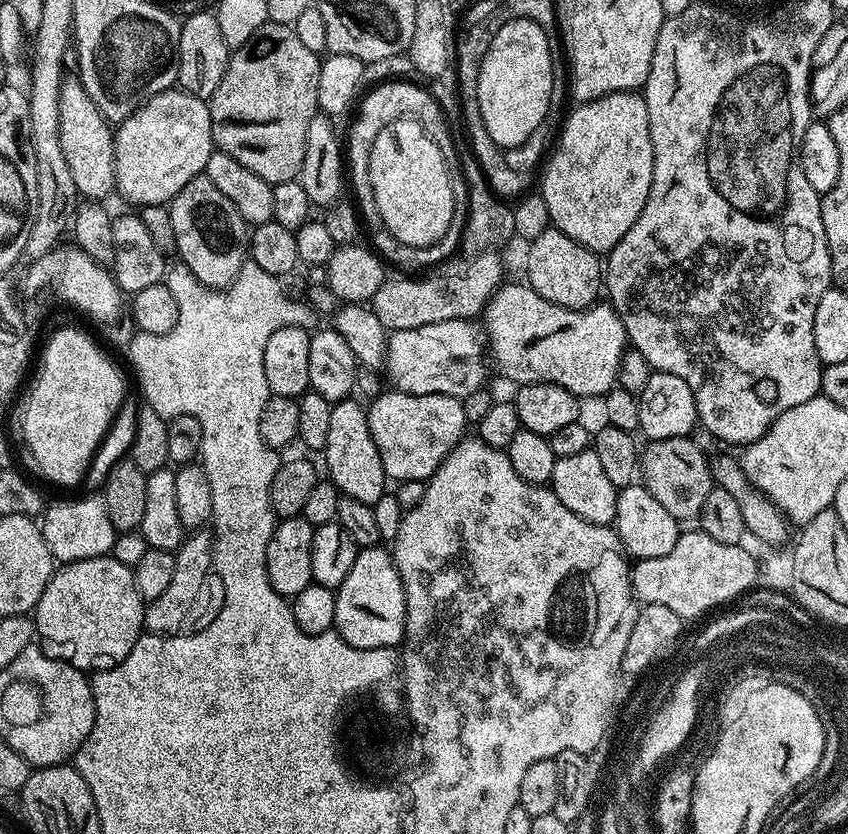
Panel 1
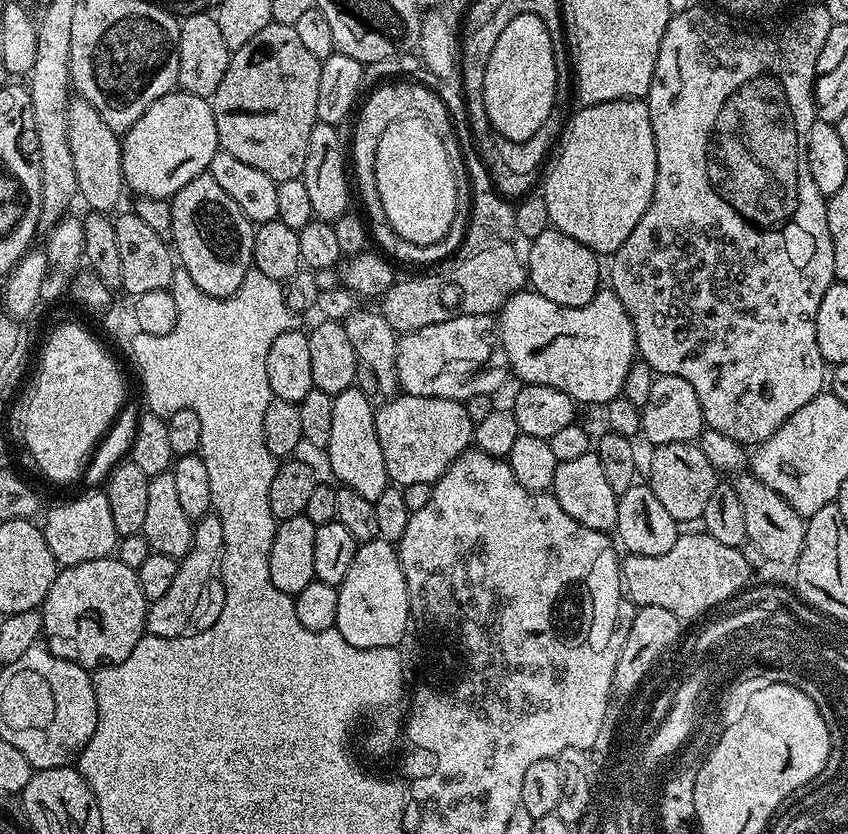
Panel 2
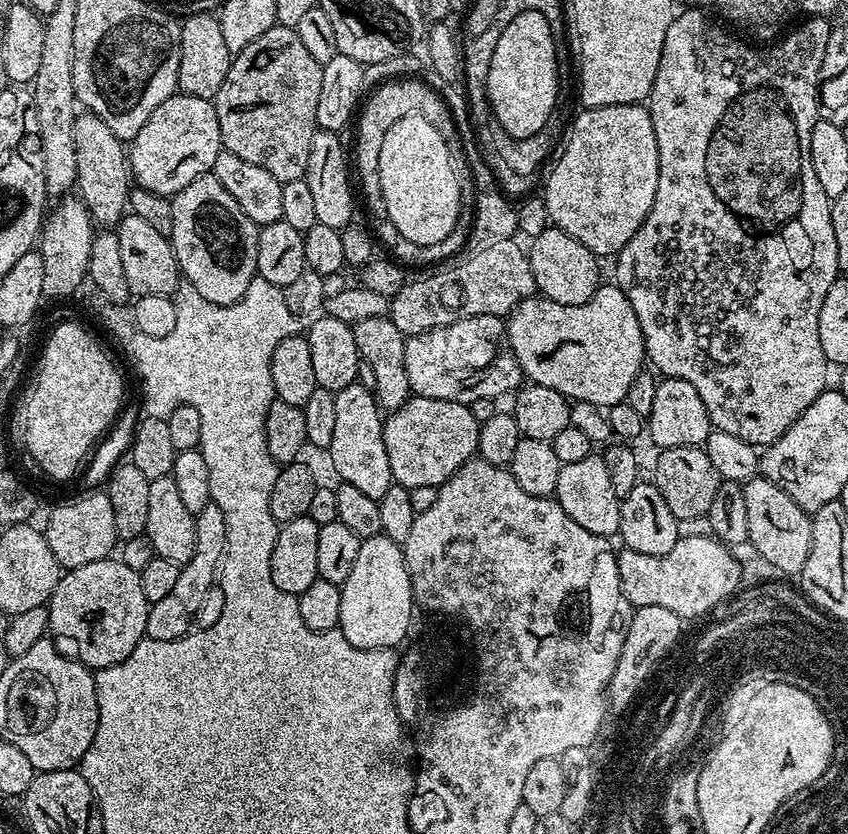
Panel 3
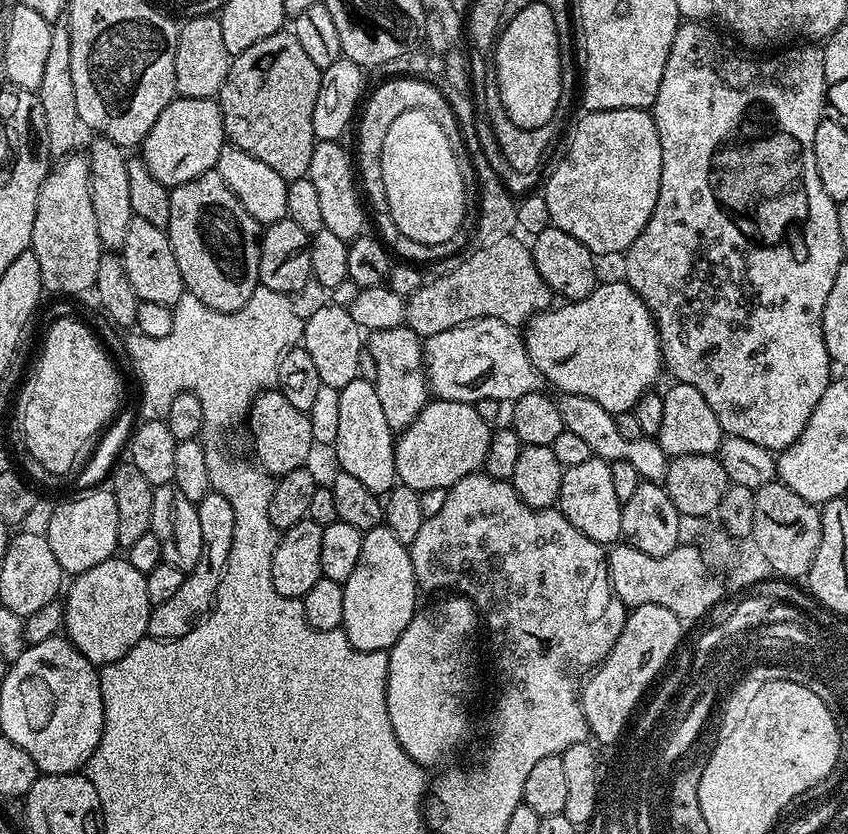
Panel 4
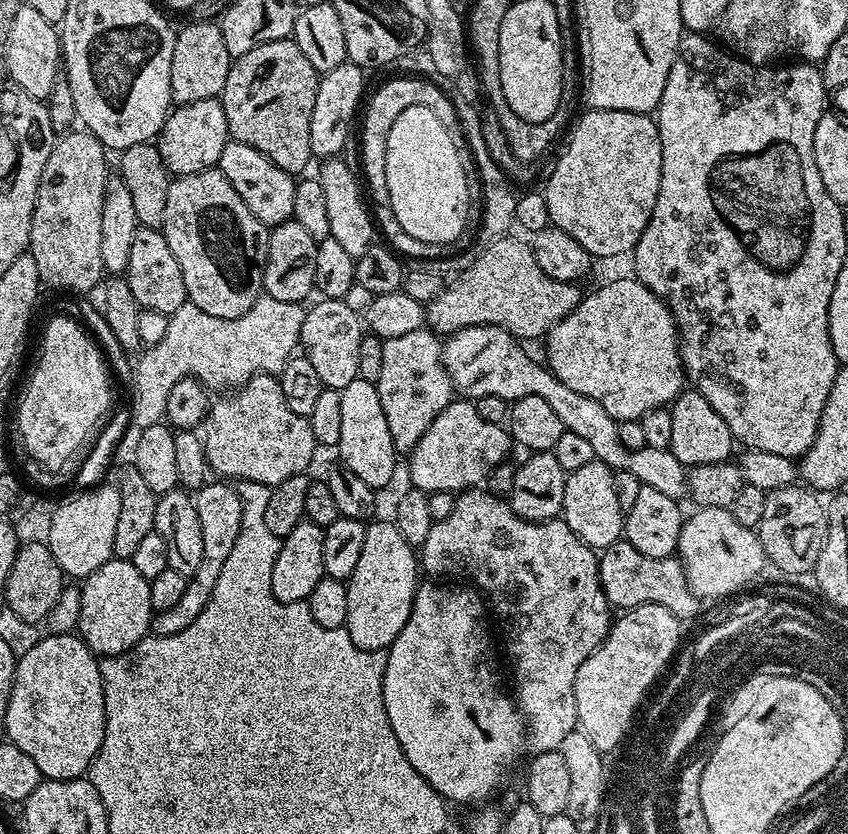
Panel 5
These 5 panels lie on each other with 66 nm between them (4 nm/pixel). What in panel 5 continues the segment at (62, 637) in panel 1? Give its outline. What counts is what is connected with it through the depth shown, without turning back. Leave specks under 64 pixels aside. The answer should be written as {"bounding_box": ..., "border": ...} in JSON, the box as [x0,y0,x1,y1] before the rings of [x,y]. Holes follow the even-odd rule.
{"bounding_box":[78,559,154,658],"border":[[[111,559],[94,574],[83,577],[79,585],[82,594],[82,614],[78,635],[90,651],[100,658],[120,658],[131,653],[139,640],[149,635],[154,615],[150,606],[150,586],[131,560]]]}

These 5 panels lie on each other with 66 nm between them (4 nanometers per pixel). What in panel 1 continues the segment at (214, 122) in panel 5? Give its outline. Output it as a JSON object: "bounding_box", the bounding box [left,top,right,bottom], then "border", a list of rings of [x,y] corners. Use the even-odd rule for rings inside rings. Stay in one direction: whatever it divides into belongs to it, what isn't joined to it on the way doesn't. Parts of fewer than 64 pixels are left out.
{"bounding_box":[114,90,214,206],"border":[[[183,90],[150,97],[134,114],[119,121],[114,135],[115,191],[135,206],[167,205],[186,182],[203,173],[214,151],[207,103]]]}

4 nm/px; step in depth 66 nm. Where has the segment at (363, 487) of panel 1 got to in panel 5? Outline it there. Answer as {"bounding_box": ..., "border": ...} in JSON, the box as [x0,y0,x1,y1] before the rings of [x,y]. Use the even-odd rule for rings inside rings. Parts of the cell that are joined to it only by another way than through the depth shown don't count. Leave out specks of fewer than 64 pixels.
{"bounding_box":[338,379,398,490],"border":[[[356,379],[350,386],[340,389],[342,398],[342,438],[338,445],[339,463],[344,464],[366,486],[383,490],[396,476],[398,453],[390,438],[390,426],[386,426],[386,414],[382,414],[382,402],[375,384]]]}

